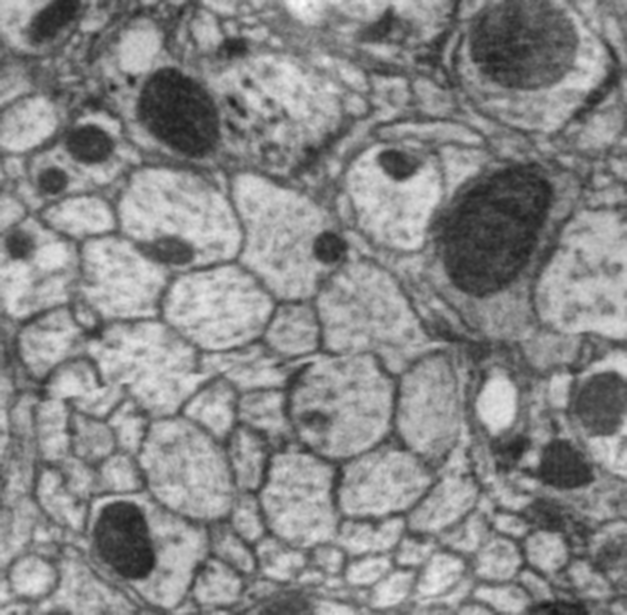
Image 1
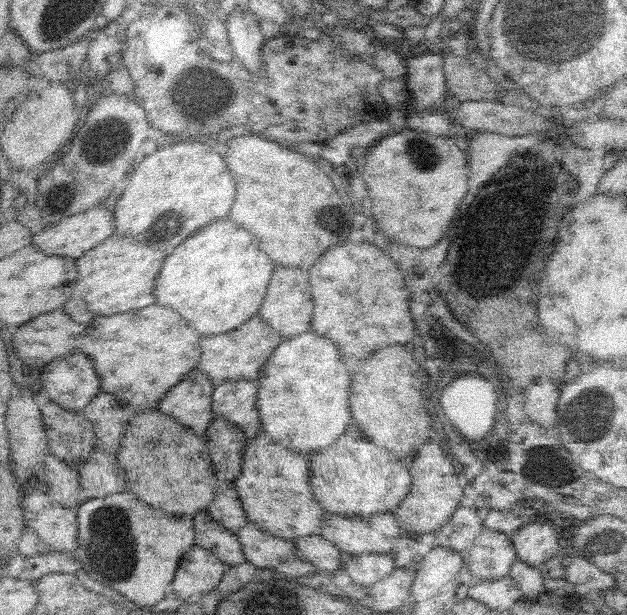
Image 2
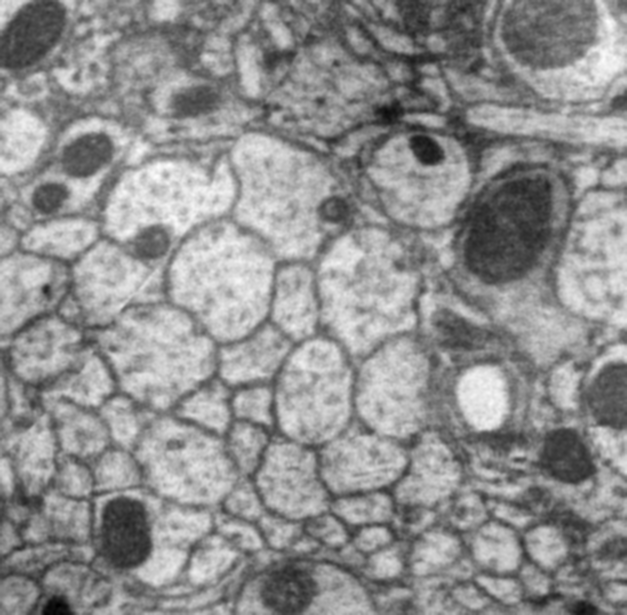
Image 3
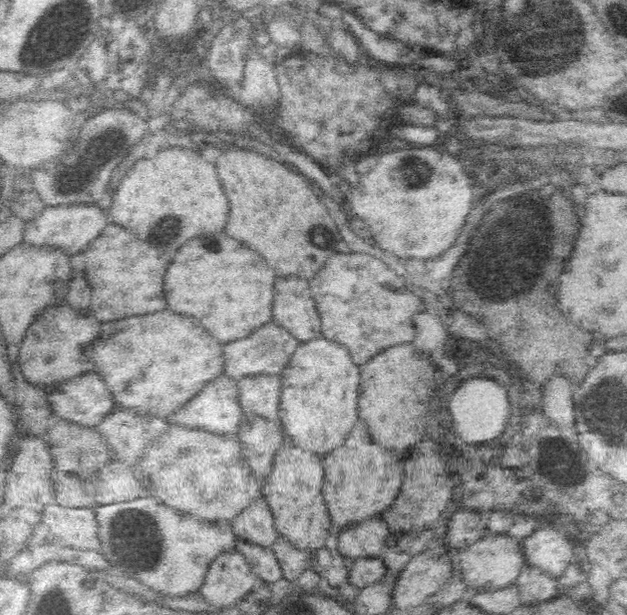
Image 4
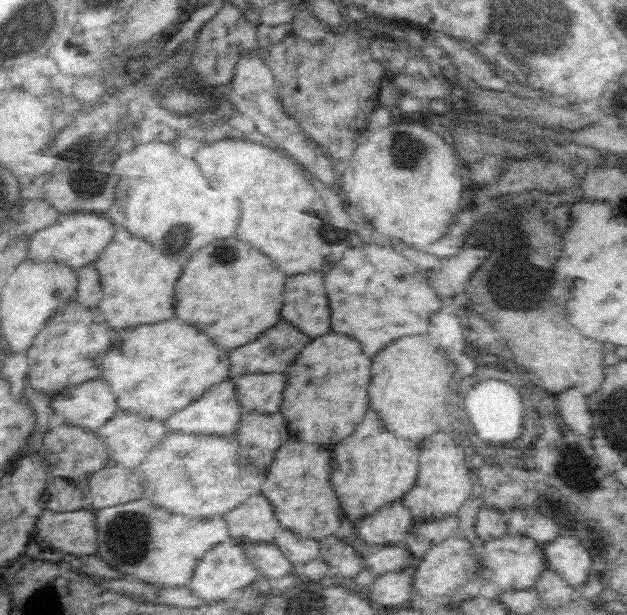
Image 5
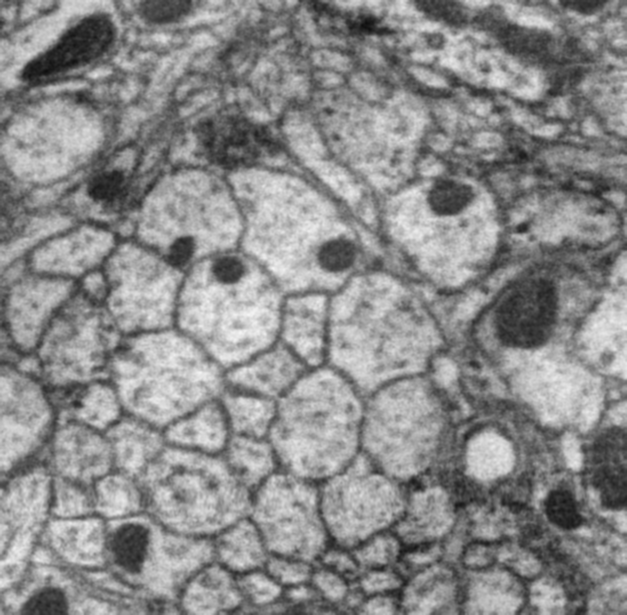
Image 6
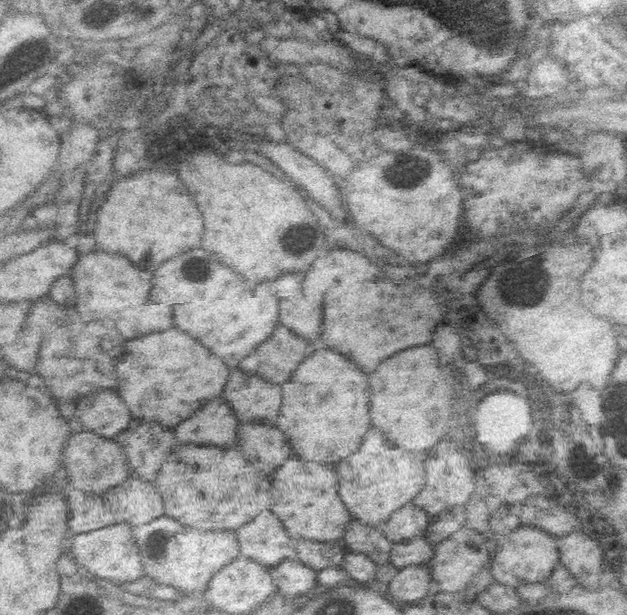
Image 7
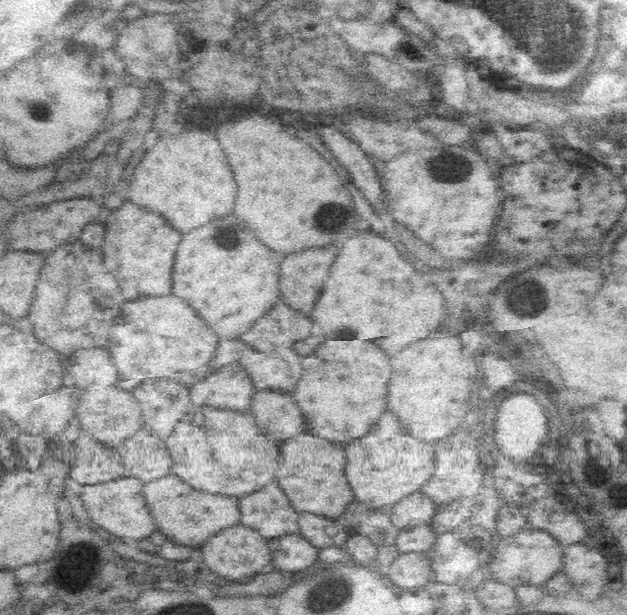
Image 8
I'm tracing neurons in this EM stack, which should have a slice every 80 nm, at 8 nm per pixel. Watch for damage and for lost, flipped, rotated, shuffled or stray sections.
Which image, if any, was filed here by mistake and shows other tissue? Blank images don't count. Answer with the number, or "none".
none

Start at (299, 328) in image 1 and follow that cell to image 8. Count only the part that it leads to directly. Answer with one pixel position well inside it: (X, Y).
(304, 273)

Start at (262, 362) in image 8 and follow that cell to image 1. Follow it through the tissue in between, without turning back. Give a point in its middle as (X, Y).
(261, 409)

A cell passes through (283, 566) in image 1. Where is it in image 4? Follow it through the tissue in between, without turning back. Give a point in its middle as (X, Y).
(293, 562)

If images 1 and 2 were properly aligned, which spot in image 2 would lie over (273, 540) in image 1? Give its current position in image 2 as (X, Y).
(254, 526)

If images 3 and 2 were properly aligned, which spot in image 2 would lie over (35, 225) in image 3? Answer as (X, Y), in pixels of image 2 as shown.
(44, 227)

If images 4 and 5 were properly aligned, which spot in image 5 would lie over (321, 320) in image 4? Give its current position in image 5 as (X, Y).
(335, 316)

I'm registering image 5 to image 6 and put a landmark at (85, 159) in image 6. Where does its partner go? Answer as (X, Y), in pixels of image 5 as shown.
(37, 145)

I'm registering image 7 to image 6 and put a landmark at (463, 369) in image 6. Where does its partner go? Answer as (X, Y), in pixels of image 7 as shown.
(465, 334)

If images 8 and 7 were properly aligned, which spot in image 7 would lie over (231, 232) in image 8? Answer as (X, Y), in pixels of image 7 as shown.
(199, 262)

